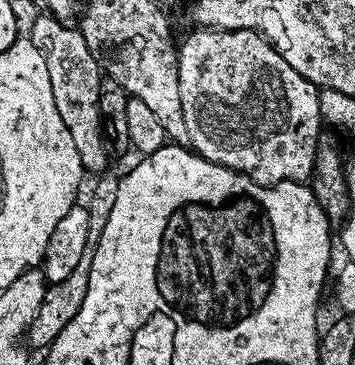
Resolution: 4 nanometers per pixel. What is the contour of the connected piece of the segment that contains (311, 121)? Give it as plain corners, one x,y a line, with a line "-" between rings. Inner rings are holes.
217,28
194,30
178,45
179,54
179,93
181,94
181,114
185,114
185,130
189,130
190,147
209,162
217,162
221,166
240,172
259,184
280,184
286,180
306,181
315,170
315,154
319,148
321,117
319,114
320,89
313,82
301,78
281,54
258,32
253,30
229,30
224,32

